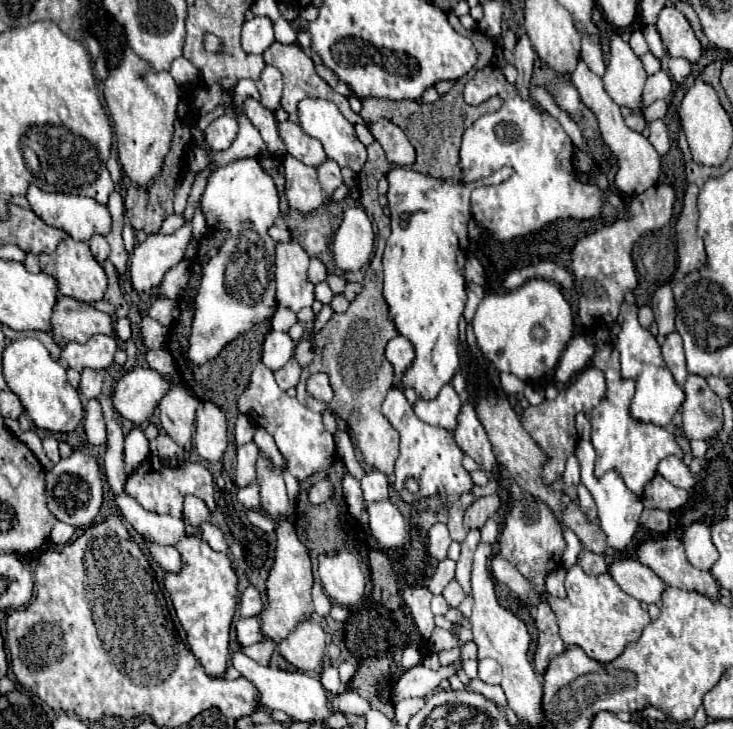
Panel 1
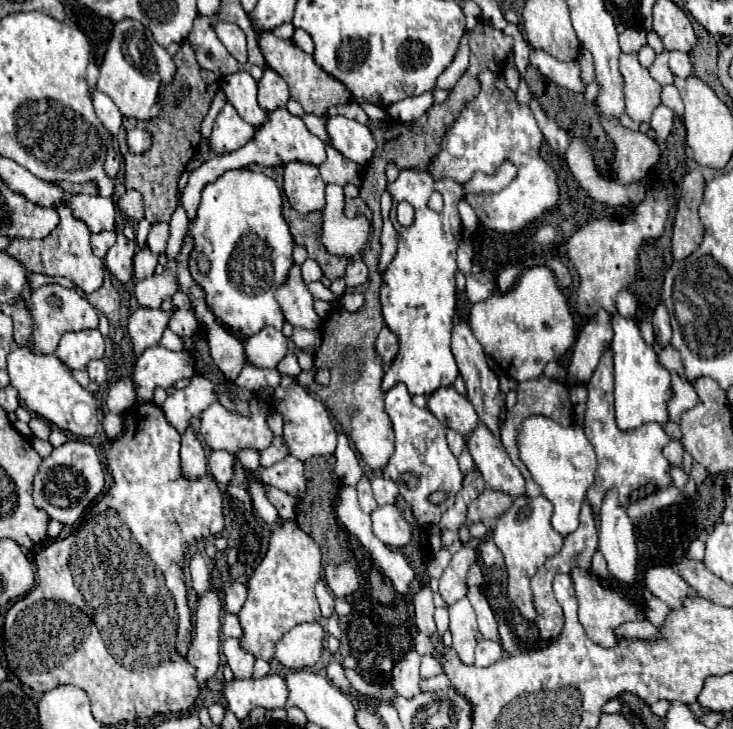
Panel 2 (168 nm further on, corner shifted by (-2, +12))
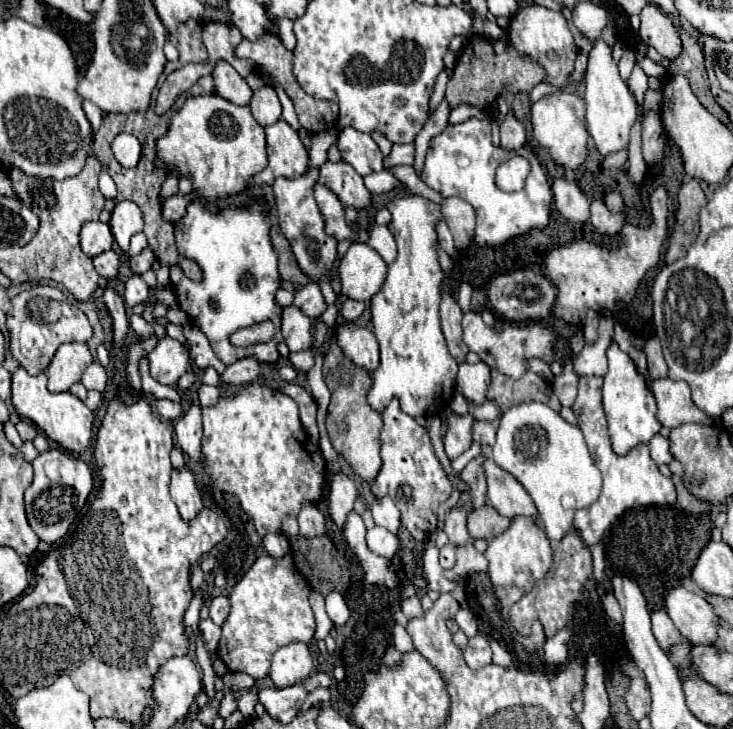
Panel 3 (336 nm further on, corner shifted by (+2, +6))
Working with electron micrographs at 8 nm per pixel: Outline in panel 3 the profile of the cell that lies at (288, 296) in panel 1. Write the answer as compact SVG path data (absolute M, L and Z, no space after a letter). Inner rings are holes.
M288 306L282 312L282 336L290 352L312 348L312 320L304 316L296 306Z

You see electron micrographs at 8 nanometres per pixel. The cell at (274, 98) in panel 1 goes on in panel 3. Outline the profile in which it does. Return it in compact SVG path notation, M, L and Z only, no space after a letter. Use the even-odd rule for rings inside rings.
M262 86L254 92L250 102L252 114L260 126L270 126L280 120L280 100L276 96L276 90L272 86Z

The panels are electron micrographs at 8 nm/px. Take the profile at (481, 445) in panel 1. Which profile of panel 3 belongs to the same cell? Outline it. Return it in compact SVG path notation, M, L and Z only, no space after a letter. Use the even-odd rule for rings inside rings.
M494 460L484 462L486 478L488 478L488 500L490 506L506 518L514 516L530 516L532 520L538 520L538 510L530 498L530 494L520 486L516 478L512 478L508 472L504 472L500 466L494 464Z

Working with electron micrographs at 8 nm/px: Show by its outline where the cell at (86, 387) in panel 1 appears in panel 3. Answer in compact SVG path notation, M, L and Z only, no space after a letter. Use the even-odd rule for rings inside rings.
M92 362L84 376L82 376L82 384L86 386L86 390L98 390L98 392L104 392L106 388L106 370L98 364L98 362Z

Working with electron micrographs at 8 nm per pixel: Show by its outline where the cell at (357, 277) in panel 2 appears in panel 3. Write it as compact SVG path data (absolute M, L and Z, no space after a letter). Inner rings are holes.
M354 242L344 254L338 274L344 296L368 302L376 292L380 292L380 286L384 284L386 262L368 244Z

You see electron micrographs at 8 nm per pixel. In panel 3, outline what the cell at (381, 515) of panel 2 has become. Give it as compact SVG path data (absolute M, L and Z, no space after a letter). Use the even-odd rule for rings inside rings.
M374 526L372 530L368 530L366 544L376 556L382 556L382 558L388 558L388 560L392 560L392 556L398 550L398 538L392 532L388 532L386 528L380 528L380 526Z

